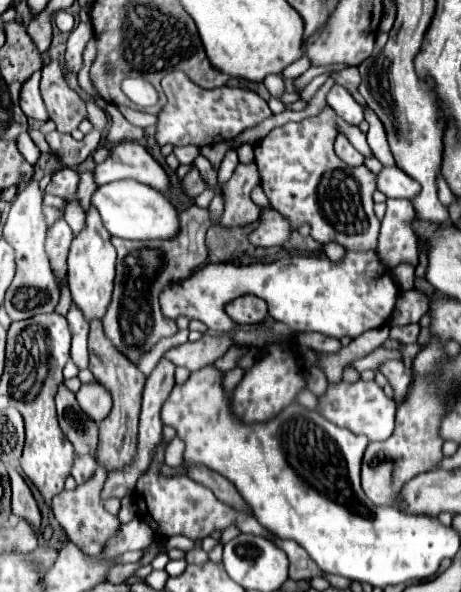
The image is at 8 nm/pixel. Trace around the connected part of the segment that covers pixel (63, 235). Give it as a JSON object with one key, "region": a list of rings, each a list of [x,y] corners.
{"region":[[[60,218],[48,230],[48,238],[44,242],[46,254],[50,258],[50,266],[52,266],[52,272],[56,274],[56,282],[58,282],[60,290],[62,290],[62,282],[66,278],[66,256],[68,256],[68,248],[70,248],[72,238],[74,238],[74,234],[72,234],[70,226],[66,224],[64,218]]]}

